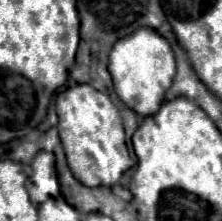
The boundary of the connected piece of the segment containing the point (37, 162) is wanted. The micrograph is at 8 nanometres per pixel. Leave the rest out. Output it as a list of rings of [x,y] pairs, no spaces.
[[[47,151],[37,153],[37,157],[33,159],[33,163],[29,167],[29,173],[31,175],[27,179],[27,191],[35,205],[61,195],[53,153],[47,153]]]

